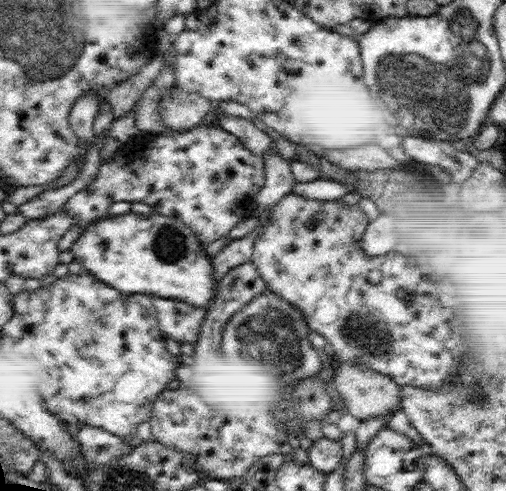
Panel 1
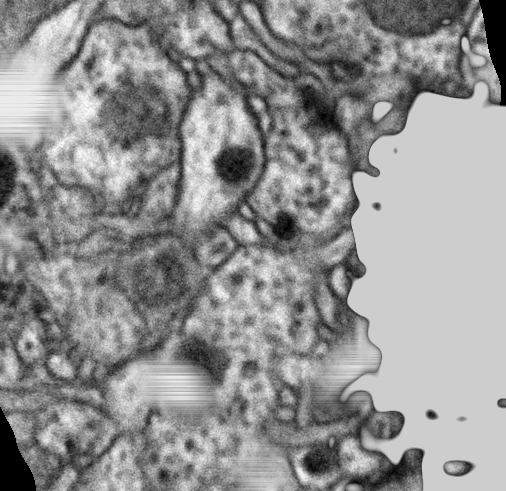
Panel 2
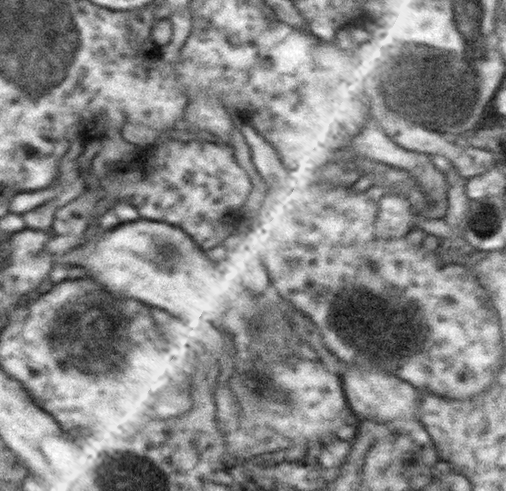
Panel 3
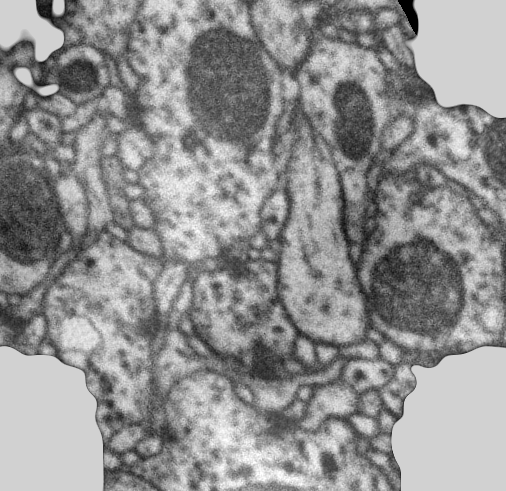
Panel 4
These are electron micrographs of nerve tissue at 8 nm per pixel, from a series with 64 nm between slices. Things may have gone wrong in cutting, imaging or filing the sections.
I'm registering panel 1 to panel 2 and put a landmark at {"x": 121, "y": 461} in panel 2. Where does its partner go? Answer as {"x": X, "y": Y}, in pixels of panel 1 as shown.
{"x": 433, "y": 422}

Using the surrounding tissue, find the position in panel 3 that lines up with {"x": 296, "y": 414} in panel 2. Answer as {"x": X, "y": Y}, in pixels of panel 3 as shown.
{"x": 432, "y": 235}

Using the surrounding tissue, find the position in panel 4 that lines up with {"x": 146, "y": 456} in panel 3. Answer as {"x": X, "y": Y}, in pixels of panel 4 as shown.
{"x": 485, "y": 161}

